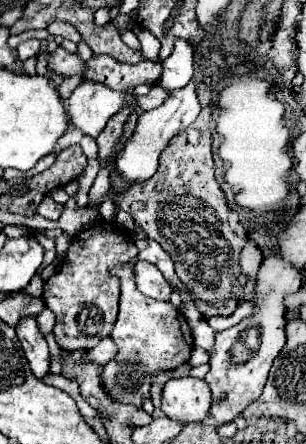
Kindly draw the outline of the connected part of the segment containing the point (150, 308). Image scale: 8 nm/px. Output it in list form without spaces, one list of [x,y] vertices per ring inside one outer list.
[[[119,264],[109,270],[121,282],[119,316],[111,332],[111,340],[117,344],[117,354],[101,368],[103,390],[119,404],[131,404],[141,408],[149,398],[153,378],[161,370],[175,370],[187,364],[193,350],[193,336],[185,316],[169,300],[155,300],[143,296],[135,284],[133,264]]]

